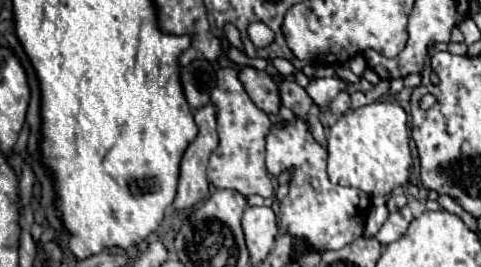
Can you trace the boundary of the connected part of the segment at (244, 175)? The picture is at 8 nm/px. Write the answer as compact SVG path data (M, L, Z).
M234 68L218 70L218 82L212 92L212 104L218 106L218 136L220 144L212 152L208 162L208 180L216 188L232 188L244 196L260 194L264 198L274 196L274 186L264 164L266 152L266 132L270 132L272 122L266 112L262 112L244 90L238 72Z

